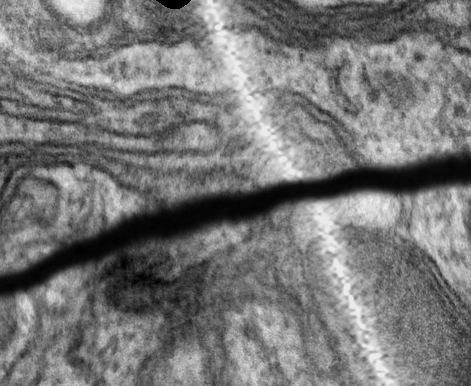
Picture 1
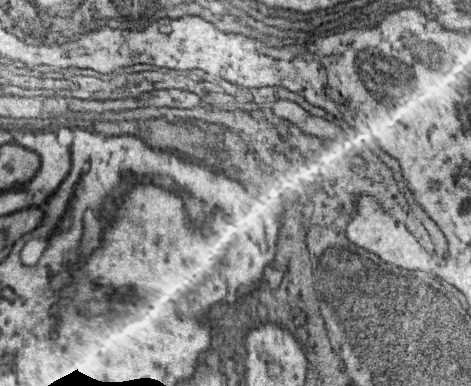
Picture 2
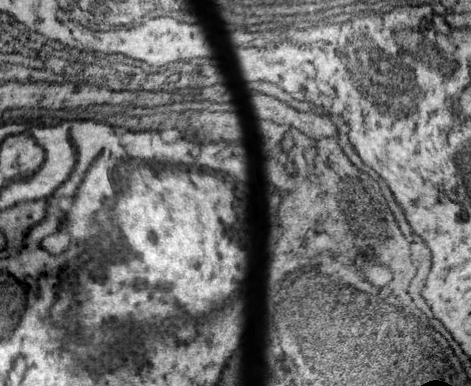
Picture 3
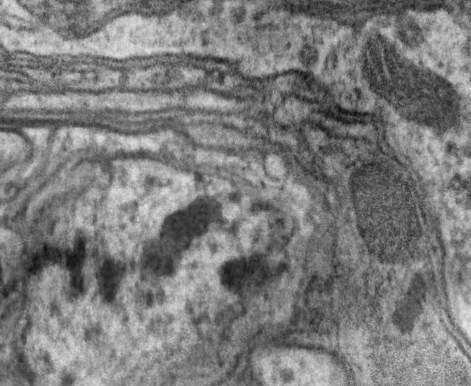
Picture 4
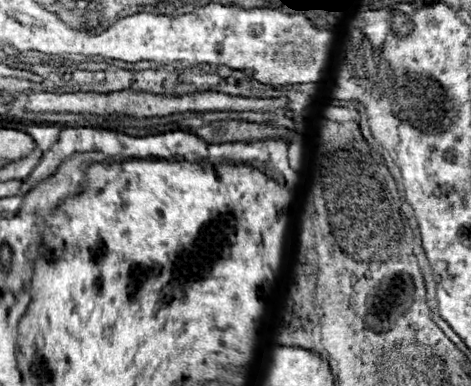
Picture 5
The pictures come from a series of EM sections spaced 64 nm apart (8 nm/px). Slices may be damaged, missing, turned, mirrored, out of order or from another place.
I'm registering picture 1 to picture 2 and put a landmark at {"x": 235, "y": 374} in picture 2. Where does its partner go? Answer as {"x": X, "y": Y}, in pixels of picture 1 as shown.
{"x": 219, "y": 348}

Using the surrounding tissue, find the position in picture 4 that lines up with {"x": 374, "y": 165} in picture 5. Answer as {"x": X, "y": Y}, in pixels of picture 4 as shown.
{"x": 400, "y": 169}

